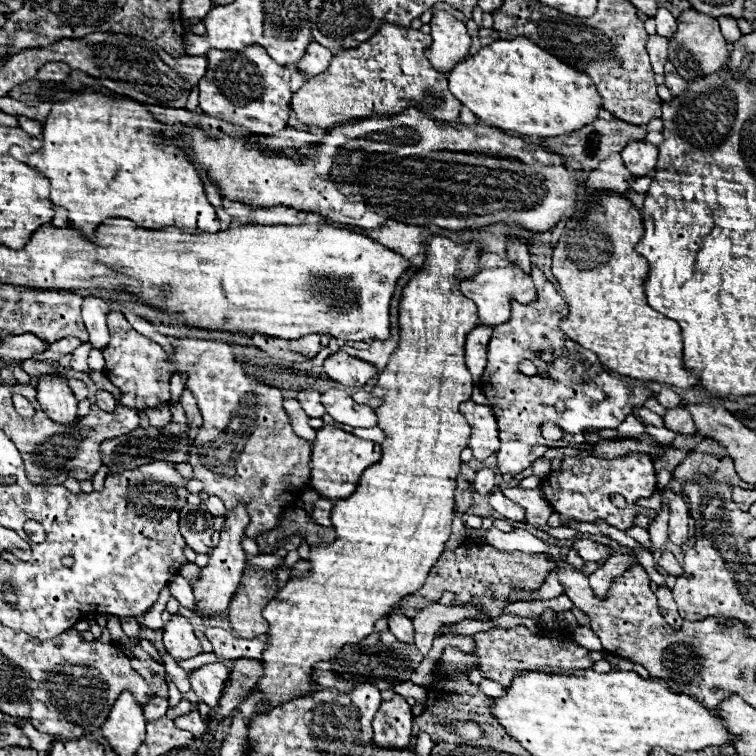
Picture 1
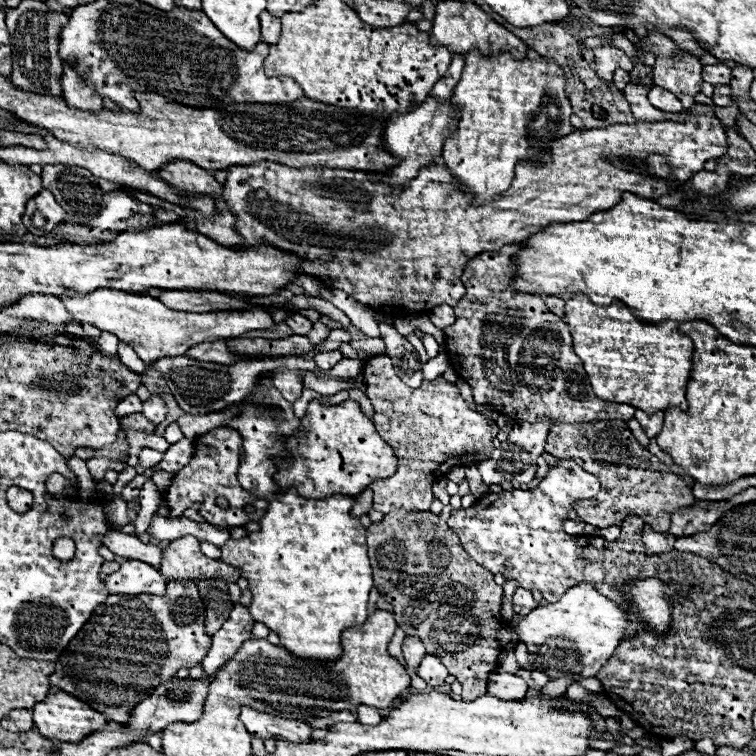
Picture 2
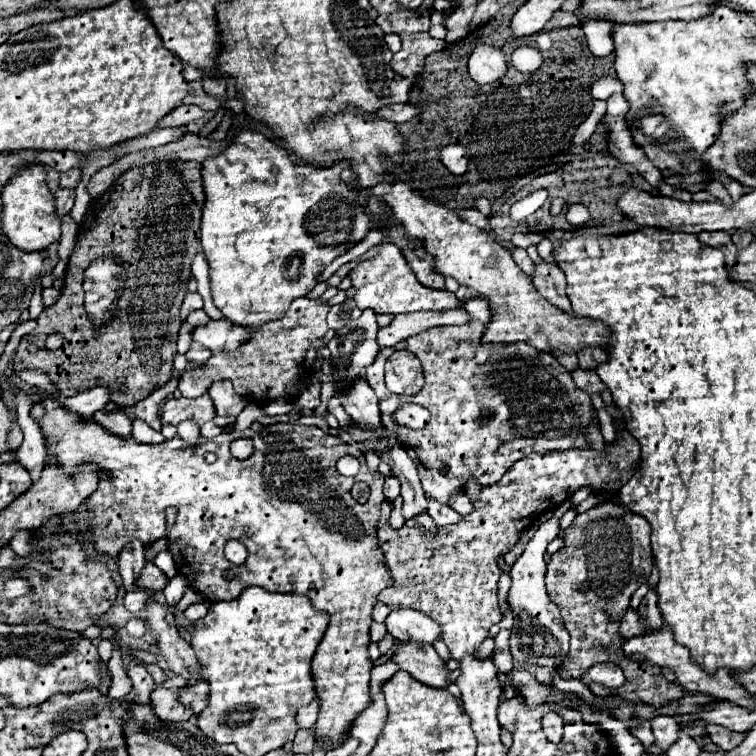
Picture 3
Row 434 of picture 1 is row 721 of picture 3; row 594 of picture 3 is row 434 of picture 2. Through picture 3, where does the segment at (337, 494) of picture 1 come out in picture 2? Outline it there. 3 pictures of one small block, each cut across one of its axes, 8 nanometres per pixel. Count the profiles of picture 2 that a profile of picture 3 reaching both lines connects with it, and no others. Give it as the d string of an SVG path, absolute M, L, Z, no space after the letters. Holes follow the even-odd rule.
M354 400L336 406L322 406L310 402L302 418L304 436L288 438L288 452L294 456L290 462L278 462L274 482L284 488L296 488L304 498L328 498L348 494L356 498L372 480L384 480L396 472L398 460L394 450L378 436L374 424L360 412ZM216 428L194 440L192 462L174 476L170 488L166 490L166 496L164 496L164 500L170 506L170 518L180 518L184 510L194 508L212 526L236 528L236 526L244 526L250 520L256 520L260 516L260 512L266 510L266 506L268 506L266 500L256 498L254 494L242 490L238 484L236 474L238 474L238 464L240 464L240 446L242 446L242 436L238 432L234 432L232 428ZM218 496L224 496L230 502L228 510L222 510L216 506ZM250 504L256 508L256 512L244 510Z

